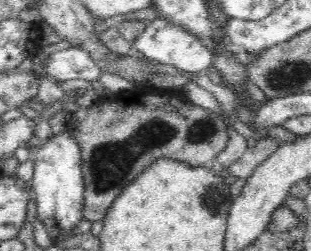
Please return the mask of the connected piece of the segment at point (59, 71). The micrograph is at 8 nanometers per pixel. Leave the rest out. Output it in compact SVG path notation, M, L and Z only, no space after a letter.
M69 47L52 53L44 62L44 70L51 79L60 81L100 80L102 70L92 60L89 52L78 47Z

